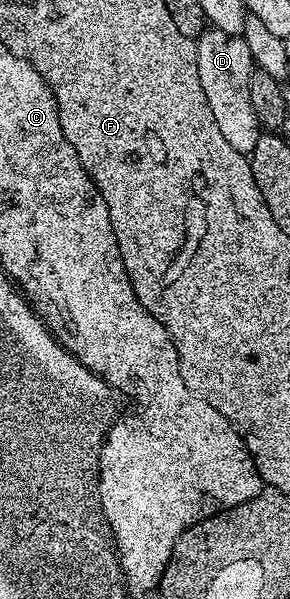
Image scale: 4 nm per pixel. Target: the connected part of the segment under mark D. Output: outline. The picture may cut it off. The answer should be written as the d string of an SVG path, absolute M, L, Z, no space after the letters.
M205 29L201 36L196 36L195 42L199 85L203 85L203 93L207 93L207 105L211 105L211 117L215 117L219 133L223 133L223 138L227 145L231 145L231 149L242 153L253 151L263 128L255 117L255 109L251 109L249 82L255 68L251 49L247 49L247 41L241 35Z

